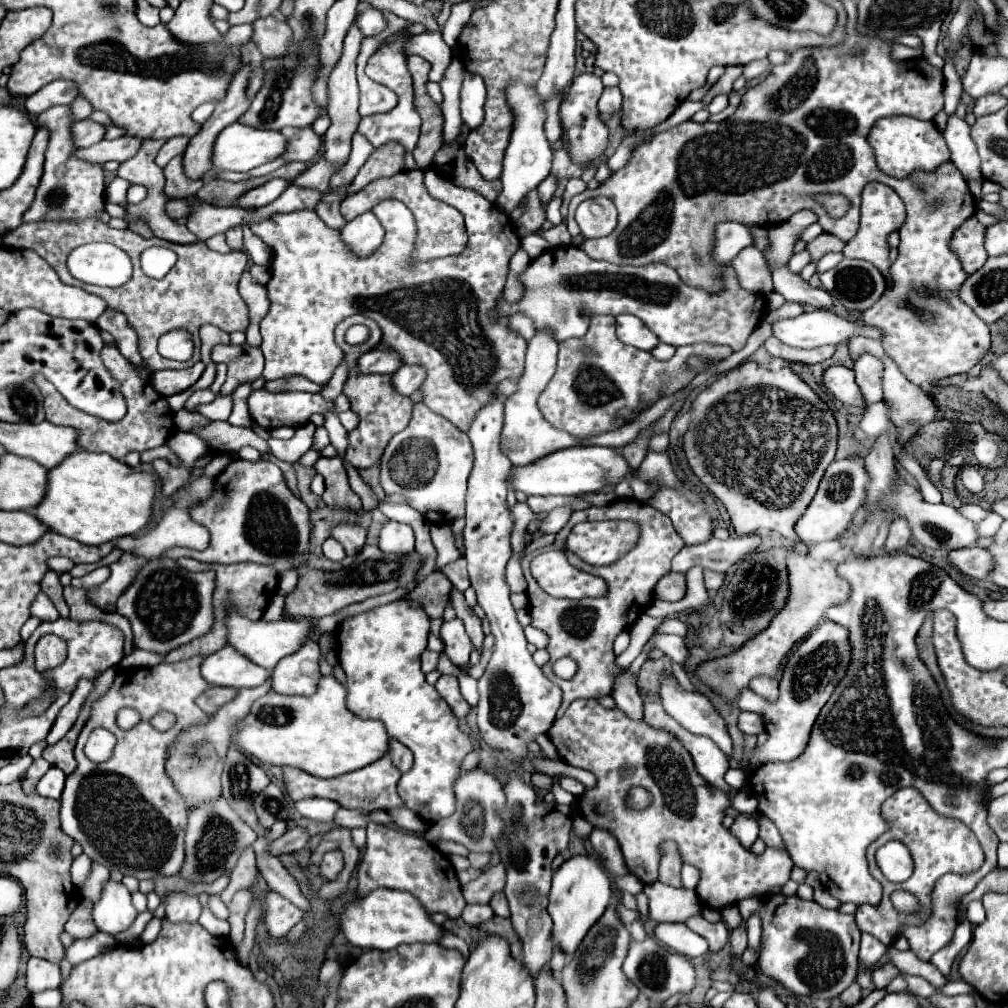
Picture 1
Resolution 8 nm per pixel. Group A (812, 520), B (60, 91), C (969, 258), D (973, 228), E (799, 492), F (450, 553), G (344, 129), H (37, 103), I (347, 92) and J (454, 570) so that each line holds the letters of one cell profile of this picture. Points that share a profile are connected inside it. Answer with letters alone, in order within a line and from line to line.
A
B H
C D
E
F
G I
J

